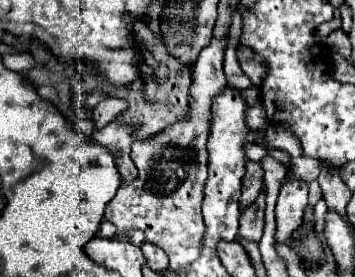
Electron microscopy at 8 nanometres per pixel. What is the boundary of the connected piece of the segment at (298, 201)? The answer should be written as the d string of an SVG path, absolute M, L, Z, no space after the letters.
M286 179L280 187L276 203L276 241L286 243L288 235L302 223L304 209L308 205L308 183L302 179Z

